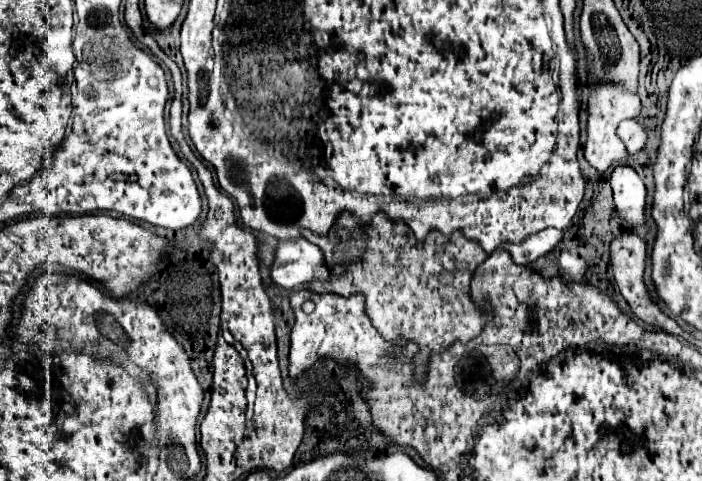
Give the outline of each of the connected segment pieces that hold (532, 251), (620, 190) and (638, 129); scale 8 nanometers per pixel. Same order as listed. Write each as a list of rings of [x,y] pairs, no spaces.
[[[548,227],[548,229],[540,231],[538,235],[528,237],[522,245],[504,243],[500,249],[508,251],[508,253],[512,255],[512,259],[514,259],[514,263],[518,263],[518,265],[528,265],[528,263],[536,261],[538,257],[548,255],[548,253],[562,241],[562,237],[564,237],[562,231],[558,231],[558,229],[554,229],[554,227],[552,227],[552,229]]]
[[[616,167],[612,173],[612,189],[614,189],[614,205],[618,215],[630,229],[636,229],[646,223],[644,207],[646,207],[646,187],[638,173],[632,167]]]
[[[622,121],[618,127],[618,137],[626,143],[626,149],[630,155],[642,151],[648,141],[646,129],[638,121]]]

